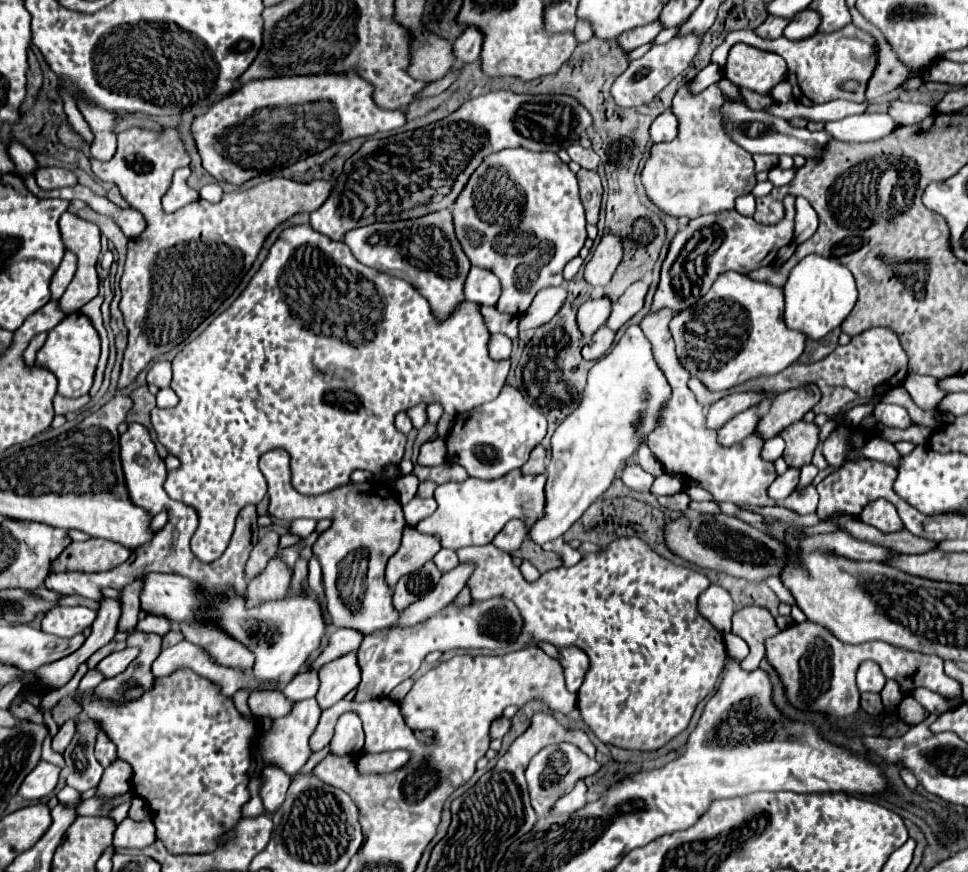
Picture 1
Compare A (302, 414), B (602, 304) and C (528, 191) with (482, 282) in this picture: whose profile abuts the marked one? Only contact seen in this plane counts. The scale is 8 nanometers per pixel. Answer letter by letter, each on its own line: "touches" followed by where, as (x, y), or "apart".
A: touches (472, 302)
B: apart
C: touches (495, 275)

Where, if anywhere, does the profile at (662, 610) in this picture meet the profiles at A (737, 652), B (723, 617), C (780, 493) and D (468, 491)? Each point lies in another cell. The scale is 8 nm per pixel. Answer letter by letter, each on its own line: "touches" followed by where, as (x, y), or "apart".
A: touches (724, 645)
B: touches (702, 615)
C: apart
D: touches (474, 545)

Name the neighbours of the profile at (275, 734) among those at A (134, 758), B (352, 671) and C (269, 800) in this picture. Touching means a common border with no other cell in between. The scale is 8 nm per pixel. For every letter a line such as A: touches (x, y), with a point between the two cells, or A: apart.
A: touches (257, 739)
B: touches (317, 704)
C: touches (279, 769)

